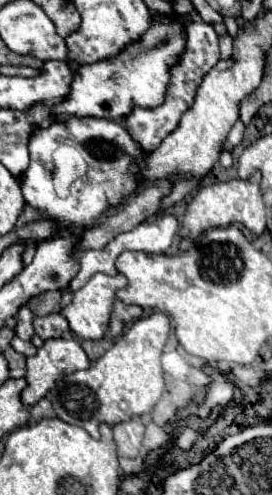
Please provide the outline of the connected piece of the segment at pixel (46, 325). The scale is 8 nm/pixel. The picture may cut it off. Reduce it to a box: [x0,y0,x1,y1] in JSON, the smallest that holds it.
[33,313,69,341]

